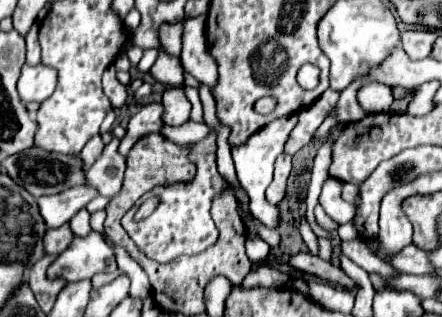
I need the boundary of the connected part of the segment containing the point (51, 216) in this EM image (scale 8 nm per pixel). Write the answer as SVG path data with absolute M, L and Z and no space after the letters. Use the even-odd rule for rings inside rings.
M74 186L70 190L54 194L54 196L42 196L42 198L38 198L40 216L44 218L48 228L58 228L58 226L70 222L70 218L80 208L84 208L94 196L96 196L96 190L86 188L86 186Z

